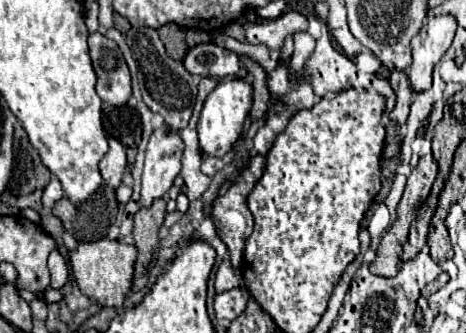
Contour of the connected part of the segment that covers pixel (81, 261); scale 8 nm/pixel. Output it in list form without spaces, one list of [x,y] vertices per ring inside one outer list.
[[[109,238],[79,242],[75,250],[69,250],[69,264],[79,290],[91,300],[95,300],[97,304],[115,306],[115,308],[123,306],[125,294],[131,290],[135,258],[137,258],[135,246],[129,246],[121,240],[109,240]]]

